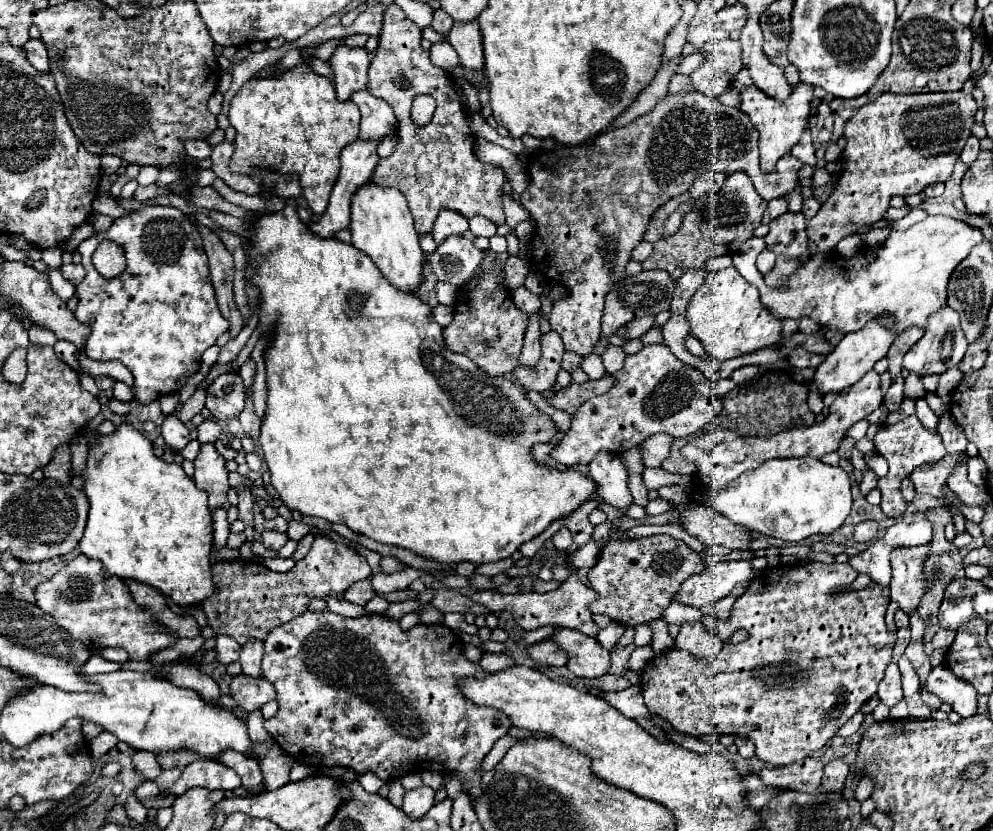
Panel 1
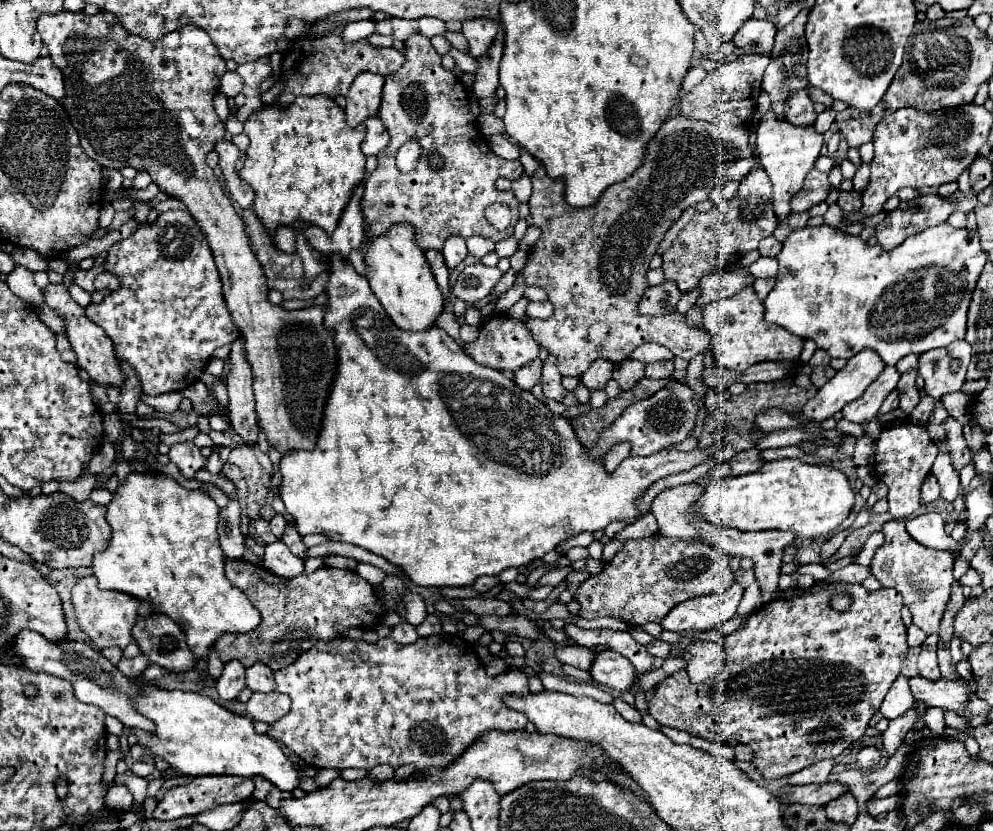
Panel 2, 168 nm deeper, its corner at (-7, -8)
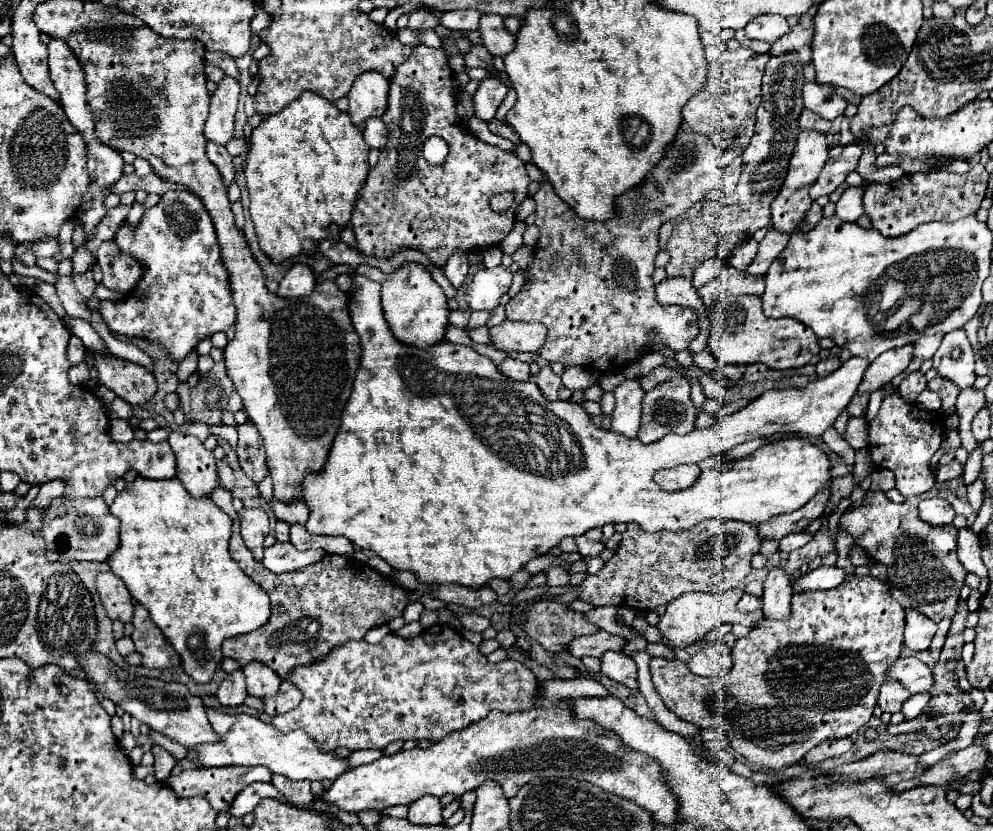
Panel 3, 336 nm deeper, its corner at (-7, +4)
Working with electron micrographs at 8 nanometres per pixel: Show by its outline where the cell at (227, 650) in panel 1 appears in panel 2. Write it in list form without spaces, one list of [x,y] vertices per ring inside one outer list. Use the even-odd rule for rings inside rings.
[[[239,660],[225,662],[223,674],[217,678],[215,686],[221,700],[235,700],[245,686],[245,666]]]

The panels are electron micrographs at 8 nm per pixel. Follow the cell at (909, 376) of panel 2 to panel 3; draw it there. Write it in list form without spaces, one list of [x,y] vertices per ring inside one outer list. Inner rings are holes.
[[[913,372],[913,374],[909,374],[901,384],[899,384],[899,394],[901,394],[901,398],[905,400],[905,402],[915,402],[917,400],[917,396],[923,392],[927,388],[927,380],[925,380],[925,376],[921,374],[921,372]]]

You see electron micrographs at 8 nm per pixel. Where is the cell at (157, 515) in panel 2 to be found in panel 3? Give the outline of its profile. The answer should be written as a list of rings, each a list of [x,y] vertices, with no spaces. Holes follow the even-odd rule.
[[[137,478],[109,506],[111,514],[121,520],[121,546],[111,554],[109,568],[123,580],[131,596],[143,604],[151,620],[163,630],[181,658],[183,670],[197,682],[211,682],[223,654],[221,644],[227,638],[247,634],[263,626],[271,616],[269,596],[239,568],[229,554],[231,518],[215,506],[211,498],[193,498],[177,478],[147,480]]]

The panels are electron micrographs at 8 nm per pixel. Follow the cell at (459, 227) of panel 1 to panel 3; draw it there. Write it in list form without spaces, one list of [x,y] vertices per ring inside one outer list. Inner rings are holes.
[[[467,252],[463,254],[453,254],[451,256],[451,262],[447,262],[447,266],[443,268],[445,276],[449,278],[449,282],[453,284],[455,290],[459,290],[465,280],[467,280],[467,274],[469,274],[469,264],[467,264]]]

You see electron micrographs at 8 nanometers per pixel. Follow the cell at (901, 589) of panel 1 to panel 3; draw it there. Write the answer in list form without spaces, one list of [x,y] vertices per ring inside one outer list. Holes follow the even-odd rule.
[[[877,490],[867,492],[861,502],[849,506],[841,516],[841,530],[853,536],[871,562],[887,566],[889,582],[911,600],[911,608],[933,622],[955,616],[967,570],[957,558],[957,528],[953,524],[931,526],[919,518],[917,506],[895,504],[885,492]]]

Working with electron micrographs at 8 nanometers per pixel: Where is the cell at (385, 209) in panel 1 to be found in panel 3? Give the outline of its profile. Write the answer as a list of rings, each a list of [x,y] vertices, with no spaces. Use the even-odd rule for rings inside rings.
[[[405,264],[397,272],[387,276],[387,282],[383,282],[381,290],[381,306],[385,320],[401,344],[415,346],[421,350],[431,350],[435,344],[445,340],[445,330],[447,330],[447,298],[437,286],[437,282],[431,278],[431,274],[419,266],[419,264]]]

